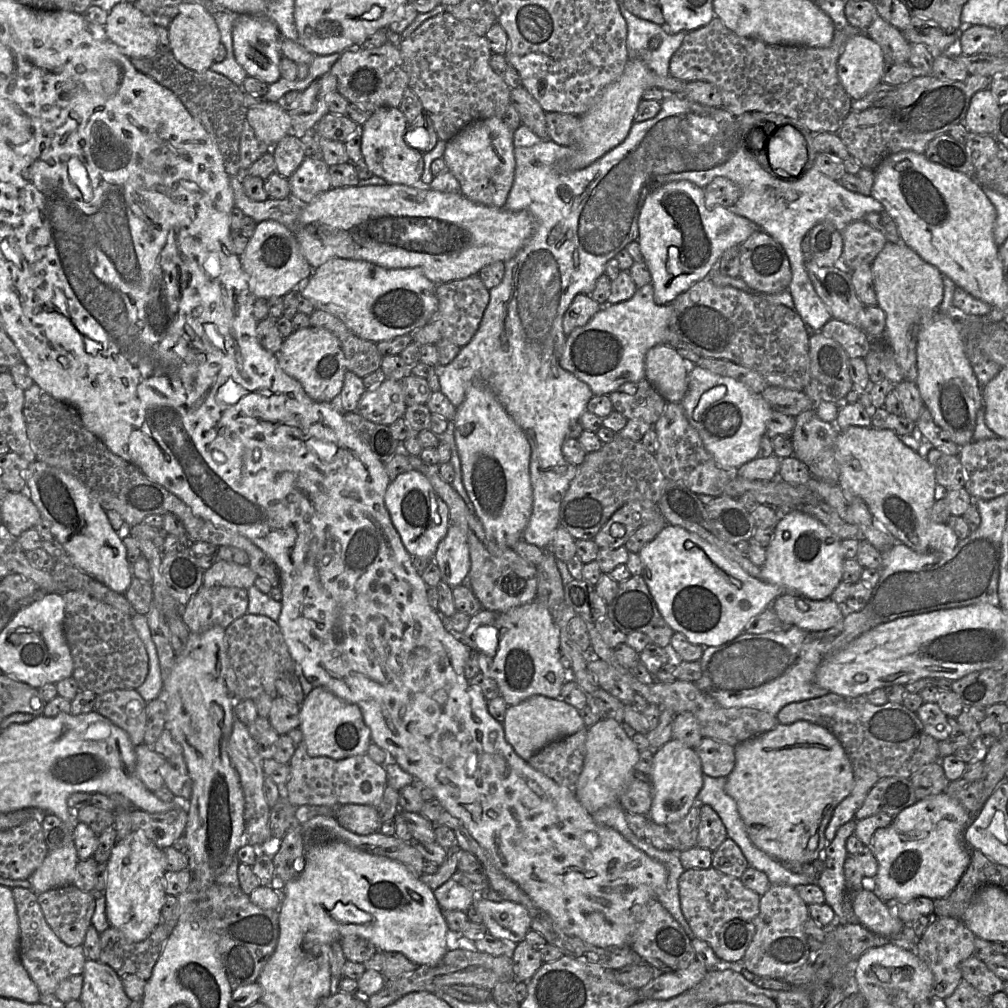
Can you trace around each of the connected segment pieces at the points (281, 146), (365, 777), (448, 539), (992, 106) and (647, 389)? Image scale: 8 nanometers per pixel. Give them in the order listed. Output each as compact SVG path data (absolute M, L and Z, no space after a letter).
M285 136L272 147L275 173L289 178L305 159L302 143L298 137Z
M303 741L296 746L289 763L290 774L283 794L295 807L365 804L378 809L388 784L384 764L376 763L367 753L334 760L326 756L311 757Z
M450 524L447 534L438 544L434 561L441 570L442 580L449 586L466 583L471 568L466 532Z
M990 89L978 91L970 101L964 125L969 132L994 136L999 109Z
M645 378L639 382L626 382L609 394L616 412L628 420L639 419L654 425L664 413L668 403Z

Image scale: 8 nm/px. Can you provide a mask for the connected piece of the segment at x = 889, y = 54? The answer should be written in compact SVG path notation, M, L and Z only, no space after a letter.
M879 16L871 23L866 29L866 34L881 47L885 61L909 63L911 44L900 30L882 17Z

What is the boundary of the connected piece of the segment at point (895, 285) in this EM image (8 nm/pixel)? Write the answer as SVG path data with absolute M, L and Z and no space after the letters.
M887 242L871 264L877 305L886 318L885 334L900 367L903 381L917 378L917 342L920 331L927 326L943 300L943 277L935 266L924 261L903 242Z

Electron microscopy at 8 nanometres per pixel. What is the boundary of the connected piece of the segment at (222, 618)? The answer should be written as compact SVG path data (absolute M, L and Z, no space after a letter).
M201 586L182 607L182 619L190 633L200 634L221 626L226 629L233 621L247 614L248 591L236 587Z

